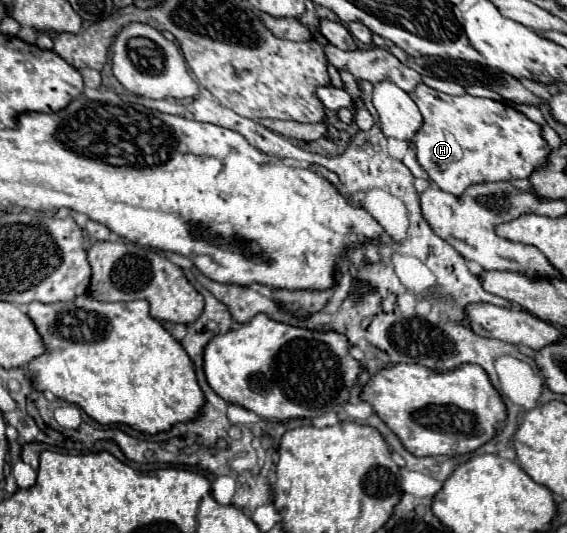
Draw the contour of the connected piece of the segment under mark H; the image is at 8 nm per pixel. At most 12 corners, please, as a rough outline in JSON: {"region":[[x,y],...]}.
{"region":[[411,92],[417,162],[441,190],[529,178],[541,126],[491,98]]}

